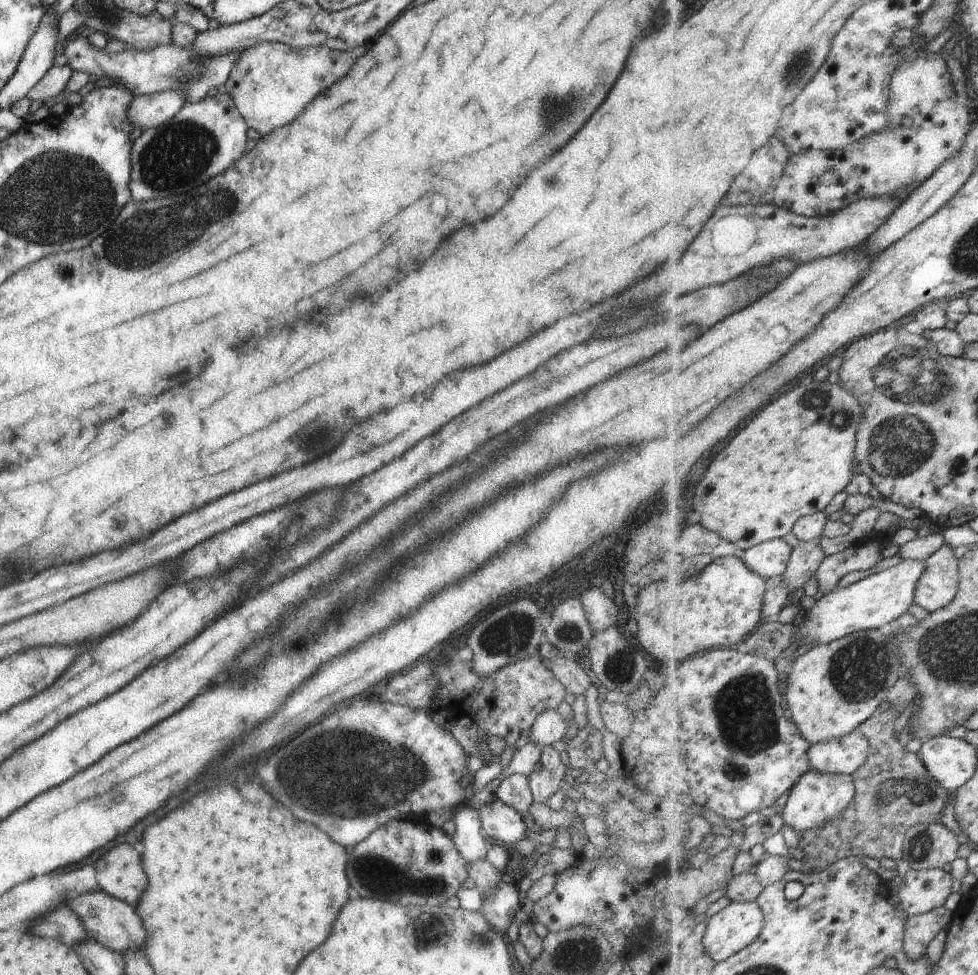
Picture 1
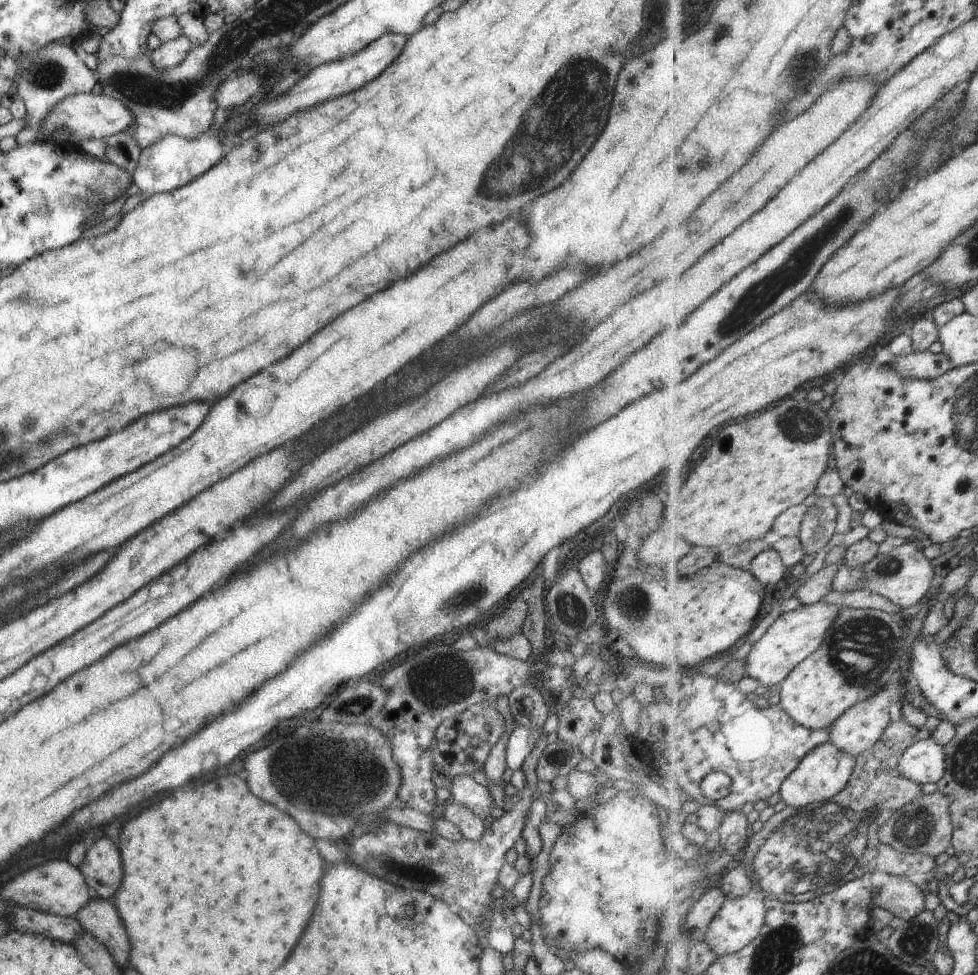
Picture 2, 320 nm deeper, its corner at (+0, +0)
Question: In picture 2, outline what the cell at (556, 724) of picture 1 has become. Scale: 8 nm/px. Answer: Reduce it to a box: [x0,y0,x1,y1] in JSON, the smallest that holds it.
[504,726,542,771]

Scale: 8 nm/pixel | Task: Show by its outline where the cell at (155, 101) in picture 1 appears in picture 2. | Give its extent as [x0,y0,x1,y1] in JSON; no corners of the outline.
[38,91,134,146]

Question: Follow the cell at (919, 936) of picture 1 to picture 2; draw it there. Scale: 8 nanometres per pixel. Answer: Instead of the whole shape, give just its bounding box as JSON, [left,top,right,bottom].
[872,875,925,921]

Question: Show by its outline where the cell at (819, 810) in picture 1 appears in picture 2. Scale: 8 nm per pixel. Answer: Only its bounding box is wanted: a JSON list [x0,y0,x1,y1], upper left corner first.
[780,741,856,808]

